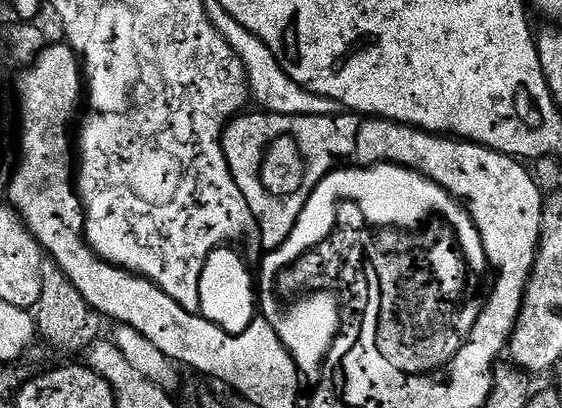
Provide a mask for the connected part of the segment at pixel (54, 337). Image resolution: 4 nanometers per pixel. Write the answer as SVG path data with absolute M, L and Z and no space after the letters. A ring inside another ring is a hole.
M43 258L42 276L44 282L36 308L37 334L41 338L43 335L58 351L85 352L93 343L97 343L103 334L104 317L96 309L92 309L92 305L88 305L88 301L84 299L84 293L80 293L80 289L76 289L76 285L72 285L72 281L53 259Z

